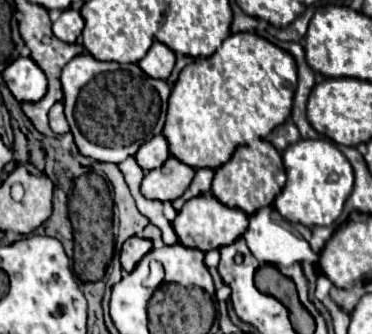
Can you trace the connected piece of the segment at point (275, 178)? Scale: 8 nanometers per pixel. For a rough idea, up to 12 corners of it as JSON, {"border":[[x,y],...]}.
{"border":[[257,138],[215,170],[211,192],[253,214],[285,184],[281,154]]}

